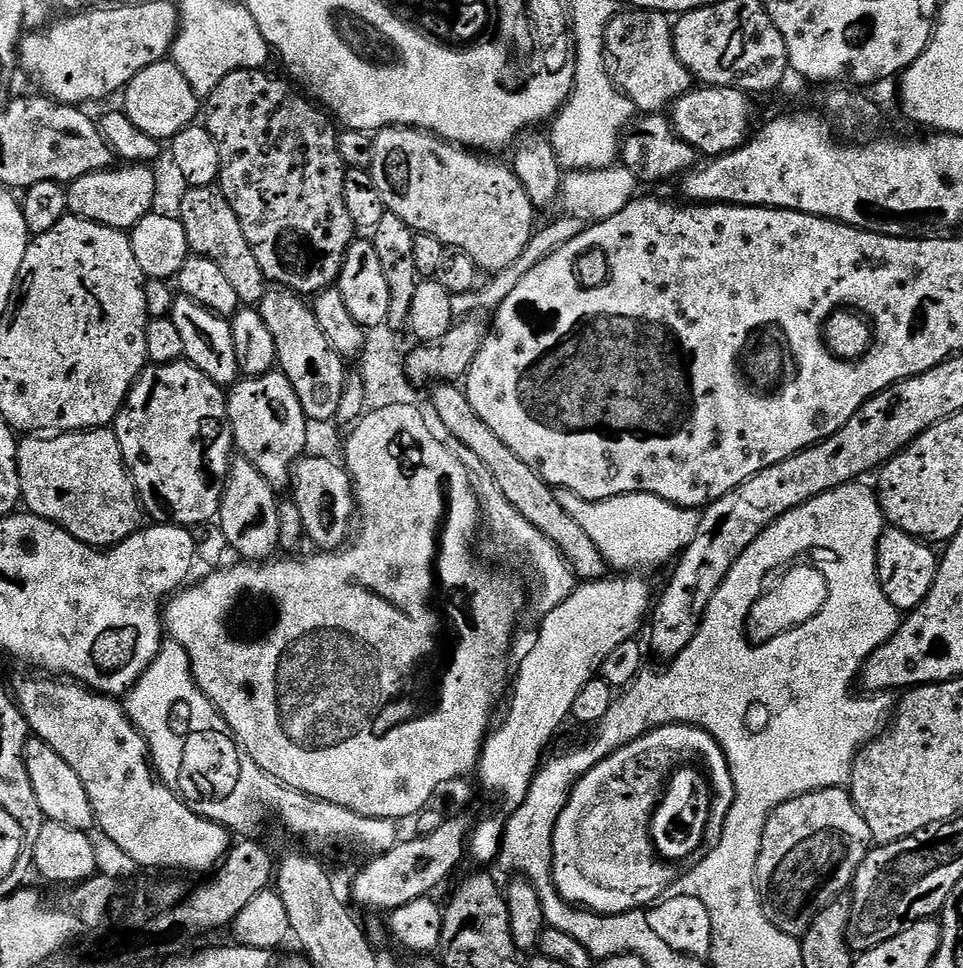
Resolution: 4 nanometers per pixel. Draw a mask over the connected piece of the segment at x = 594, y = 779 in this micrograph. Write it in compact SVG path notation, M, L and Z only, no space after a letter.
M667 724L655 728L634 742L622 746L607 756L594 770L590 770L572 788L566 806L554 826L552 835L552 885L560 897L573 906L606 916L632 912L654 903L666 889L680 879L682 861L668 857L655 843L657 805L670 790L671 780L683 772L691 772L697 779L706 778L701 771L702 760L694 750L684 747L688 740L696 740L696 729L688 724Z

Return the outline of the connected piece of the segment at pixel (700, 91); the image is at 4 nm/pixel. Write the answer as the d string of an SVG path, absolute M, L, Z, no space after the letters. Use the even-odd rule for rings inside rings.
M696 86L678 98L670 108L672 131L677 132L687 144L694 146L704 158L725 156L742 147L749 139L748 127L752 124L752 104L749 93L738 88L713 88Z

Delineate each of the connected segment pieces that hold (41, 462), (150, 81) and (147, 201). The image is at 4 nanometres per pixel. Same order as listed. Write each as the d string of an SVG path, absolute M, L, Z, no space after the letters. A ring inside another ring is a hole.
M111 427L52 434L47 438L21 439L16 454L16 465L20 468L20 495L23 507L28 507L25 509L31 515L60 525L84 544L97 550L107 550L141 531L140 493L136 491L132 475L124 465L120 443Z
M168 58L146 66L146 70L142 70L123 89L123 96L122 108L130 122L134 122L138 130L146 130L146 134L161 142L171 141L172 137L193 123L197 119L196 111L202 108L201 97L191 88L178 66Z
M142 164L113 166L102 172L91 172L67 185L68 212L73 216L107 228L131 230L141 218L153 211L156 200L156 176L151 167Z

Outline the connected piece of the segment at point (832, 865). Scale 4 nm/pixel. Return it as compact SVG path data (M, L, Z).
M843 787L839 788L823 788L817 792L807 792L801 796L796 796L792 800L787 800L786 803L780 804L772 813L768 816L763 832L761 834L761 842L759 844L759 852L756 858L756 893L760 896L760 905L762 910L766 914L766 918L772 923L772 925L778 930L782 930L788 936L799 937L801 934L807 932L808 927L812 924L812 918L820 911L822 907L822 901L818 897L812 896L832 875L835 874L839 868L848 868L848 870L854 870L857 866L863 862L865 856L870 851L870 837L868 834L868 827L866 822L862 818L862 814L854 806L851 795Z

